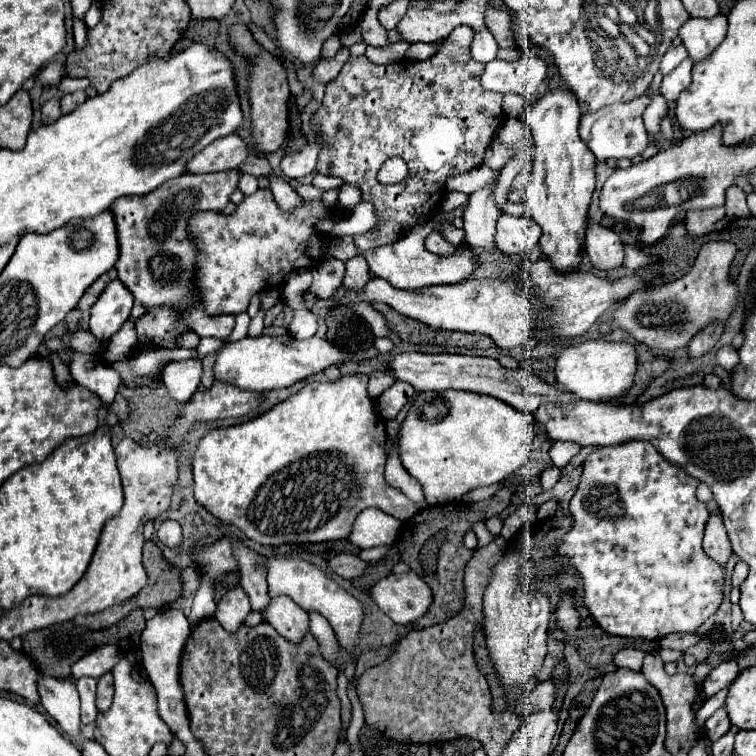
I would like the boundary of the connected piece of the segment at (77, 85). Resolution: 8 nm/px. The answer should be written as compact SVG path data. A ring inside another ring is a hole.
M64 77L60 83L58 83L58 89L68 95L68 93L74 93L78 89L86 89L90 83L86 79L70 79L70 77Z

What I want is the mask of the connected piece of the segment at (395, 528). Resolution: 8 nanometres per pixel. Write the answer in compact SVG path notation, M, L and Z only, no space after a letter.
M364 509L356 521L348 541L360 549L392 545L400 535L402 521L378 509Z

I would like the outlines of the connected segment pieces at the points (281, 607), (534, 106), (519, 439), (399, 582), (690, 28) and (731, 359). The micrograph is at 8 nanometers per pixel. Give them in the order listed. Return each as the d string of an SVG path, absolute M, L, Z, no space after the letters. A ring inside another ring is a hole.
M270 597L268 609L262 609L262 617L288 641L300 641L308 633L308 613L296 605L290 597Z
M554 89L530 103L526 123L532 129L536 151L532 159L532 177L526 187L526 205L530 217L542 227L540 247L558 271L572 271L584 251L584 229L592 191L596 187L596 157L578 135L580 105L572 91Z
M456 389L442 393L424 391L418 393L402 423L400 459L404 469L424 487L426 501L430 505L440 505L448 499L460 499L472 489L500 483L518 471L530 455L534 435L536 421L528 413L510 409L510 405L494 397ZM436 399L442 399L448 407L448 415L428 421L422 417L422 407Z
M408 571L402 575L390 573L388 577L380 579L374 587L370 587L370 597L396 625L412 625L416 619L426 615L430 601L432 601L430 587L420 577L416 577L414 571Z
M716 15L712 19L692 17L680 27L680 39L688 49L692 61L706 59L726 37L728 19L726 15Z
M726 345L726 347L720 347L718 351L716 351L716 361L718 361L718 365L720 367L724 367L726 371L728 369L732 369L738 361L738 355L736 355L736 349L734 347L730 347L730 345Z

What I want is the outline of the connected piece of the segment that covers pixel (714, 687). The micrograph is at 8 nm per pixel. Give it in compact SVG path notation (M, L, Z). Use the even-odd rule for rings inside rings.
M734 659L720 663L720 665L714 667L714 669L710 671L710 675L706 677L706 681L704 681L704 685L702 685L704 695L706 695L706 697L712 697L714 693L718 693L718 691L724 689L726 685L730 685L730 683L738 677L738 673L740 673L740 667L738 667L738 663L736 663Z

